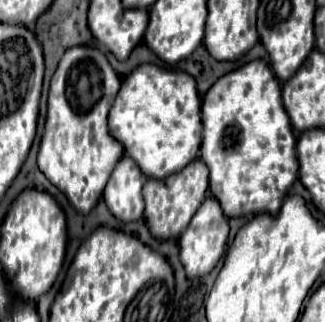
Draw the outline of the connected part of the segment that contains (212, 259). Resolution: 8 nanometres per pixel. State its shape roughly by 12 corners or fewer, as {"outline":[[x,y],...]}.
{"outline":[[206,199],[178,239],[188,279],[226,253],[228,219]]}

